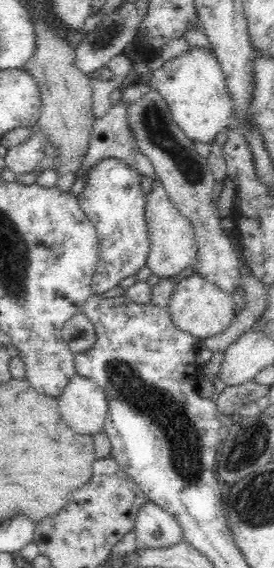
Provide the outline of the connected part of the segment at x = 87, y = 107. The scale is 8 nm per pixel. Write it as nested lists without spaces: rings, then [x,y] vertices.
[[[34,18],[35,53],[25,63],[23,69],[39,84],[41,90],[40,116],[35,128],[40,129],[48,144],[56,149],[54,168],[57,169],[56,187],[62,192],[69,192],[76,181],[91,141],[91,131],[95,123],[93,116],[92,85],[90,77],[83,73],[75,61],[74,49],[49,25],[39,18]]]

